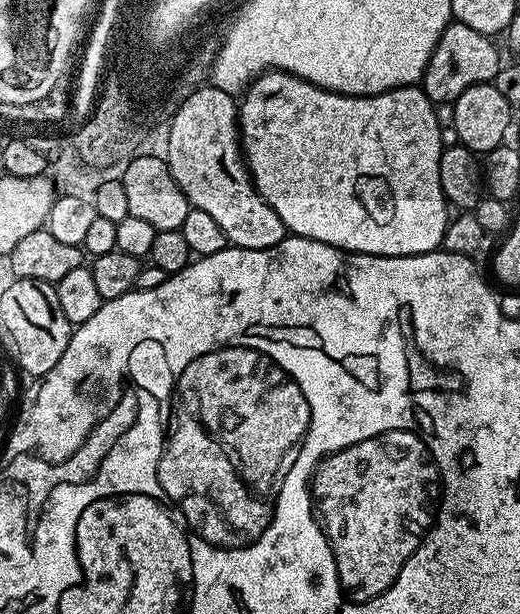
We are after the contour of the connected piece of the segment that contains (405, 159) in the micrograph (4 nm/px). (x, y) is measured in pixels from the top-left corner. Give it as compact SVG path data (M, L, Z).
M265 71L246 88L238 103L238 134L246 167L254 188L264 201L284 221L287 232L300 239L311 239L353 251L359 255L423 255L442 247L442 238L448 222L448 204L440 185L440 157L442 156L442 129L438 123L436 105L421 86L397 87L379 95L341 95L312 85L286 71Z

